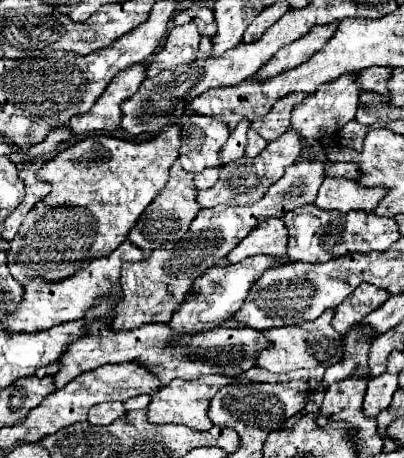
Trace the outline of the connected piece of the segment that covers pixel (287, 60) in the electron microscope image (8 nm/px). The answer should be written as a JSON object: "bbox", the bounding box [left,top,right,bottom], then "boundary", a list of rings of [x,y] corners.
{"bbox":[256,21,338,79],"boundary":[[[338,21],[330,25],[316,25],[306,37],[300,37],[298,41],[284,45],[256,75],[260,79],[270,79],[278,73],[284,73],[286,69],[292,69],[294,65],[300,65],[302,61],[308,61],[310,55],[322,49],[322,45],[332,37],[334,29],[338,27]]]}

